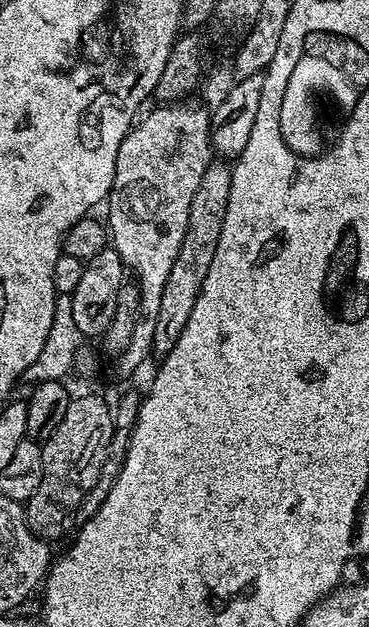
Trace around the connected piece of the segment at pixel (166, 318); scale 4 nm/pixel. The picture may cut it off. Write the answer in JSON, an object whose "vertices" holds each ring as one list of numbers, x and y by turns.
{"vertices":[[212,162,202,174,198,190,194,190,194,199,190,202,190,218,186,222,186,234,182,234,178,256,167,275,166,286,163,287,162,304,154,329,153,353,163,354,174,350,174,342,186,328,190,310,194,308,194,302,202,290,202,282,210,270,210,262,214,262,214,250,218,250,218,237,222,235,222,222,226,218,226,202,230,202,231,181,231,167,224,162]]}

